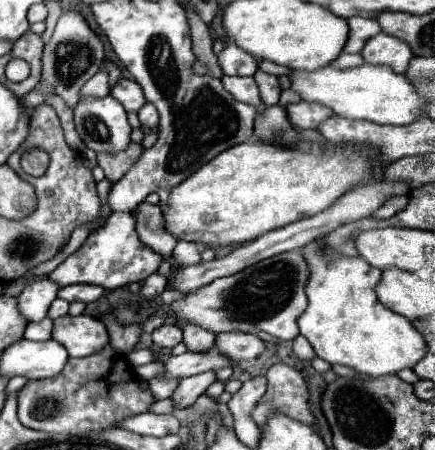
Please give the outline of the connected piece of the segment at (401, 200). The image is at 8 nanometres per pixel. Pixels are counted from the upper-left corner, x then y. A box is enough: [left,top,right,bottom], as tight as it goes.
[374,195,408,219]

